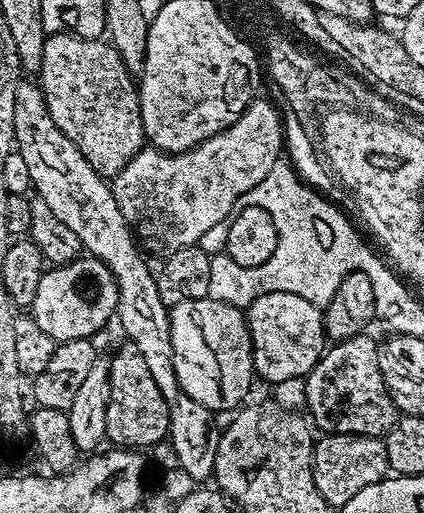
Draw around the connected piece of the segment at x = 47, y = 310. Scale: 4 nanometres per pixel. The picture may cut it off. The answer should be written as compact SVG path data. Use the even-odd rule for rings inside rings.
M80 257L63 267L52 266L44 270L37 285L37 293L29 308L32 319L53 337L56 344L68 343L74 339L91 339L94 331L99 331L116 314L115 302L118 288L101 260L92 257Z

